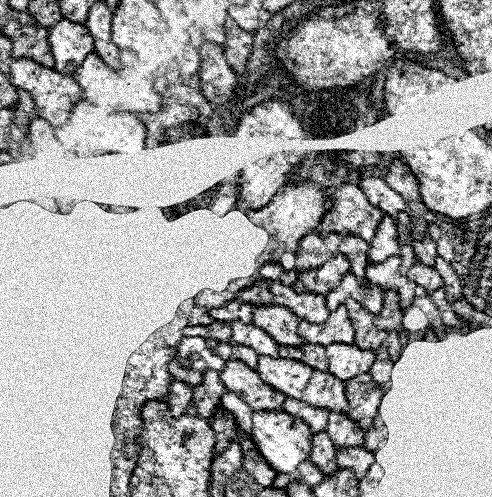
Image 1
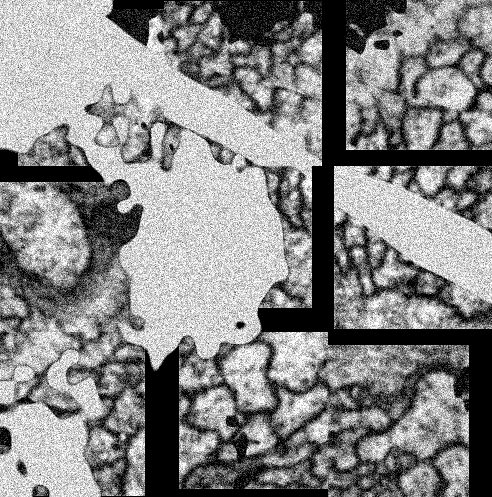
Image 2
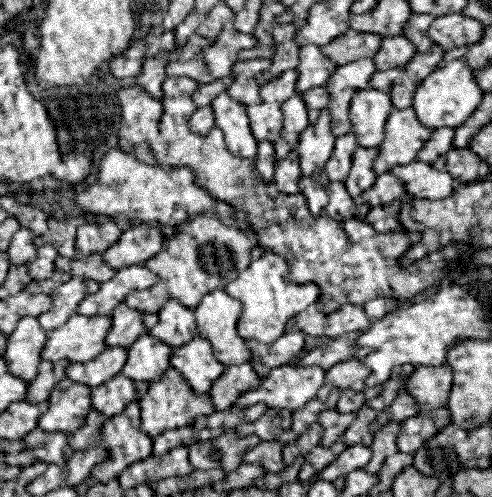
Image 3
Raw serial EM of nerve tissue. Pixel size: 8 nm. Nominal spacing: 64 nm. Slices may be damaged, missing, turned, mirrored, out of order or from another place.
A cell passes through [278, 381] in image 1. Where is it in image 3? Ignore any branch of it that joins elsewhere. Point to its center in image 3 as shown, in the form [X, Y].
[370, 110]

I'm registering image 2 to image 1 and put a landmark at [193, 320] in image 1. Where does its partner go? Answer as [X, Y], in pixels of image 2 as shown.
[357, 285]

